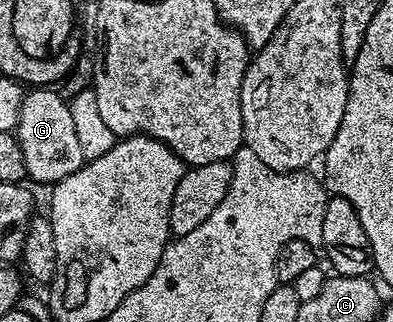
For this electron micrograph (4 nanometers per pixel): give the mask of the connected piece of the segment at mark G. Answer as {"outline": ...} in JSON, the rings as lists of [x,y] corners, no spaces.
{"outline":[[[34,87],[27,92],[24,103],[20,107],[20,123],[16,130],[16,136],[20,143],[20,151],[24,151],[24,167],[26,177],[29,180],[39,181],[45,187],[53,186],[63,181],[68,175],[72,175],[84,164],[84,158],[80,151],[80,142],[76,139],[76,130],[72,124],[72,111],[67,98],[54,87]]]}

